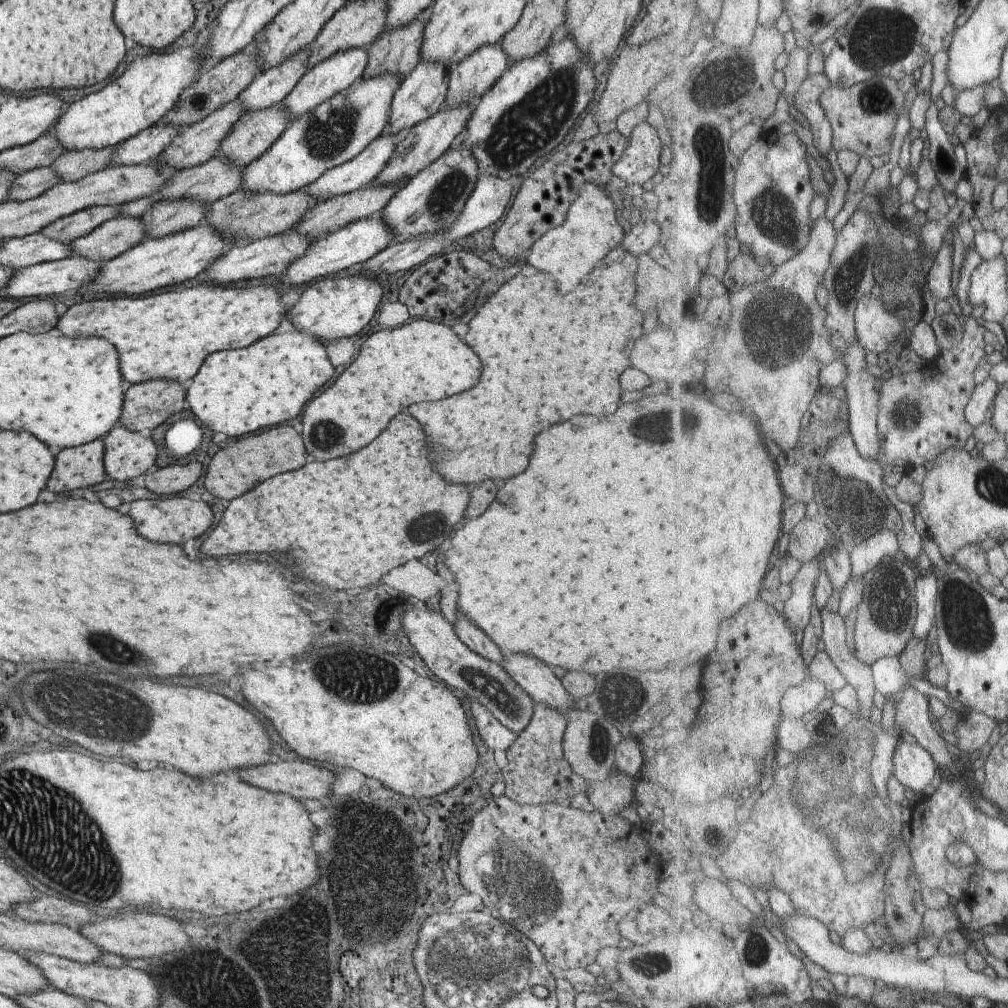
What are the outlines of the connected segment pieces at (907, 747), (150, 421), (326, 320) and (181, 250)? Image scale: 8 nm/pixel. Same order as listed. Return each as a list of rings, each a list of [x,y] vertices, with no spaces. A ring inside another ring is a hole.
[[[901,741],[894,763],[896,777],[917,793],[925,790],[942,769],[933,753],[918,741]]]
[[[166,379],[150,380],[144,383],[130,385],[122,392],[122,403],[118,423],[127,430],[148,434],[155,426],[159,426],[171,414],[185,408],[184,390],[178,382]]]
[[[351,270],[335,276],[327,276],[326,280],[315,280],[307,285],[298,300],[283,314],[293,330],[304,333],[321,342],[347,338],[361,332],[373,318],[377,304],[381,298],[381,281],[378,277],[363,275]]]
[[[199,224],[192,229],[185,229],[160,239],[143,238],[134,247],[118,254],[108,261],[100,261],[98,271],[90,280],[88,286],[83,286],[81,292],[91,290],[97,294],[123,294],[123,297],[140,297],[156,292],[165,286],[191,280],[206,266],[223,254],[233,241],[225,239],[207,224]]]

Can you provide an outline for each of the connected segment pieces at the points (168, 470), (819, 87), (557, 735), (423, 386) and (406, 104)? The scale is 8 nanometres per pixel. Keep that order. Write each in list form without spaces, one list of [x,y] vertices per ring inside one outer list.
[[[199,462],[169,464],[164,468],[157,468],[149,476],[145,476],[145,488],[159,494],[159,496],[177,494],[177,492],[189,488],[201,474],[201,464]]]
[[[809,75],[797,91],[794,107],[808,119],[813,134],[813,144],[823,156],[834,148],[834,126],[821,102],[823,93],[833,86],[829,75]]]
[[[534,703],[529,726],[525,727],[521,734],[518,734],[521,749],[529,749],[531,752],[531,766],[529,766],[531,774],[529,774],[529,778],[535,778],[534,784],[533,781],[527,780],[523,774],[515,775],[515,784],[509,784],[505,790],[504,796],[507,799],[520,805],[557,802],[568,805],[572,809],[579,809],[588,813],[596,812],[595,808],[585,798],[587,783],[571,770],[562,753],[560,744],[566,727],[566,719],[565,712]]]
[[[412,319],[393,330],[382,329],[373,332],[358,350],[361,352],[337,376],[335,382],[329,388],[325,388],[317,398],[312,398],[305,410],[302,409],[300,412],[303,419],[299,434],[307,454],[311,454],[315,460],[329,460],[357,452],[359,448],[367,446],[381,430],[385,430],[389,420],[409,404],[427,400],[437,401],[469,390],[477,384],[481,374],[479,358],[473,354],[471,347],[459,339],[450,326],[438,321]]]
[[[418,62],[415,68],[406,74],[393,93],[384,133],[397,134],[403,128],[428,119],[440,110],[448,85],[448,71],[441,63]]]

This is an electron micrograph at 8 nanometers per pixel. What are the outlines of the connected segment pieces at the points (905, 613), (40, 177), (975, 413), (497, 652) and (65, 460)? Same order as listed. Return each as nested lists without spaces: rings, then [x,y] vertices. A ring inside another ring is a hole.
[[[904,557],[889,560],[876,570],[875,582],[867,586],[864,599],[856,606],[853,629],[853,655],[859,662],[871,665],[872,668],[879,659],[901,656],[908,642],[915,636],[918,616],[915,586],[921,572],[916,561]]]
[[[50,166],[25,171],[10,182],[6,198],[9,201],[26,201],[46,192],[57,182],[60,181]]]
[[[991,376],[978,383],[972,400],[966,408],[966,417],[974,427],[987,422],[987,416],[990,416],[989,410],[993,410],[996,396],[999,394],[1001,387],[1002,385]]]
[[[455,611],[455,622],[451,625],[457,638],[471,652],[477,653],[479,656],[500,664],[502,661],[502,652],[500,648],[480,629],[470,618],[461,611]]]
[[[101,438],[55,451],[53,476],[47,480],[47,490],[61,494],[103,482],[107,479],[102,463],[103,453]]]

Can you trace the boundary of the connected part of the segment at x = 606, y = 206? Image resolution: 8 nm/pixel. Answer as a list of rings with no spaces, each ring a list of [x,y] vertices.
[[[585,183],[569,206],[565,220],[559,226],[547,230],[530,246],[529,264],[541,272],[549,272],[555,278],[561,294],[573,290],[581,278],[587,276],[609,250],[622,240],[624,232],[615,221],[615,202],[604,187]]]

